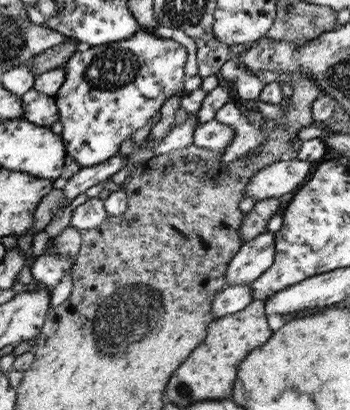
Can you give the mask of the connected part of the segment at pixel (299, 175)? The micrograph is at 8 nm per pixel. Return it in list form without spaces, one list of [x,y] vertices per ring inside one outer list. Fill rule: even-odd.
[[[284,158],[267,167],[261,167],[243,191],[243,197],[253,196],[258,201],[279,198],[285,193],[299,191],[317,164],[301,161],[299,158]]]

